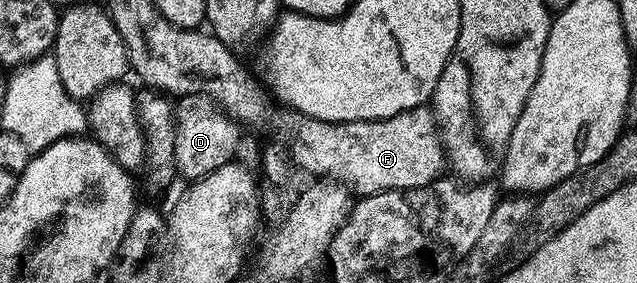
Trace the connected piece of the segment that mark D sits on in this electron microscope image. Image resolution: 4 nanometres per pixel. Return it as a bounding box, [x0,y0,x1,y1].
[176,95,242,181]

